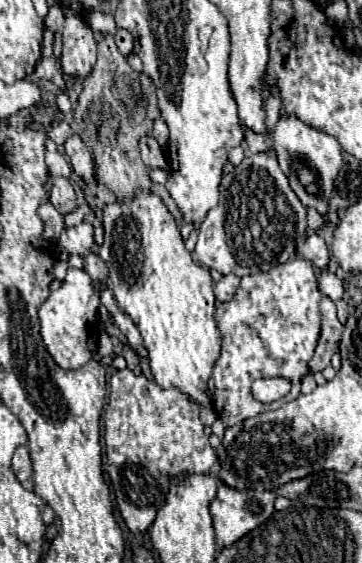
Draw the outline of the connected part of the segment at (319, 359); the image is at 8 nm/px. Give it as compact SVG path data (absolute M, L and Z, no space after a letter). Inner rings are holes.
M324 296L320 300L320 312L322 312L322 332L320 332L316 352L308 362L310 374L322 372L326 366L330 366L330 358L334 352L338 352L340 336L342 336L342 324L336 318L336 306L330 298Z

